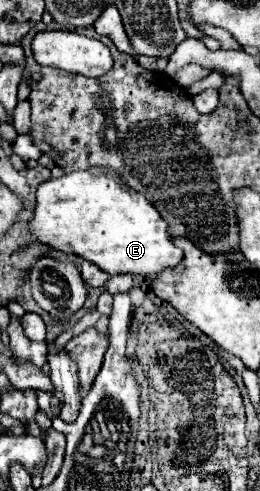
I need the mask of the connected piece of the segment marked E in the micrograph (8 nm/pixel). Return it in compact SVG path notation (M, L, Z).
M108 168L72 172L72 174L64 174L62 178L50 178L42 182L36 190L36 208L30 220L30 236L32 242L90 260L110 276L140 274L140 276L154 278L162 270L174 268L182 260L182 250L172 244L172 238L166 232L164 218L156 212L156 208L138 192L126 188L120 176L116 176Z

